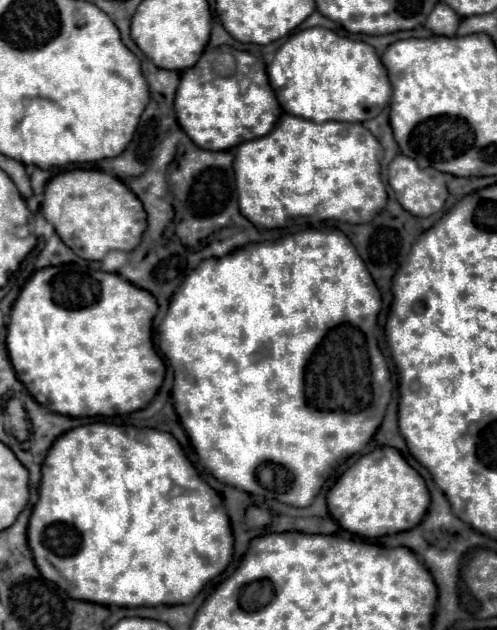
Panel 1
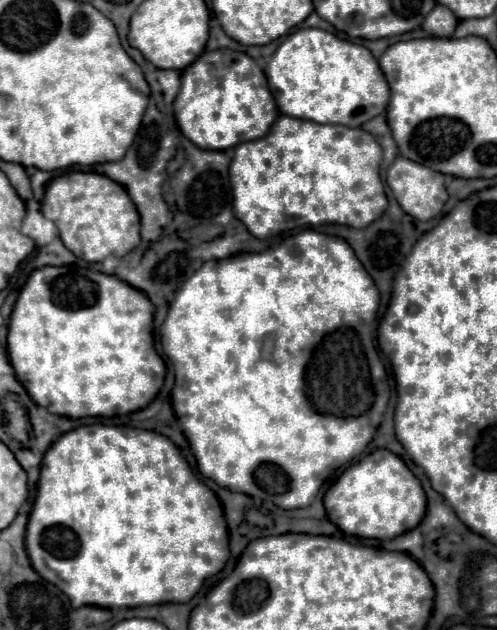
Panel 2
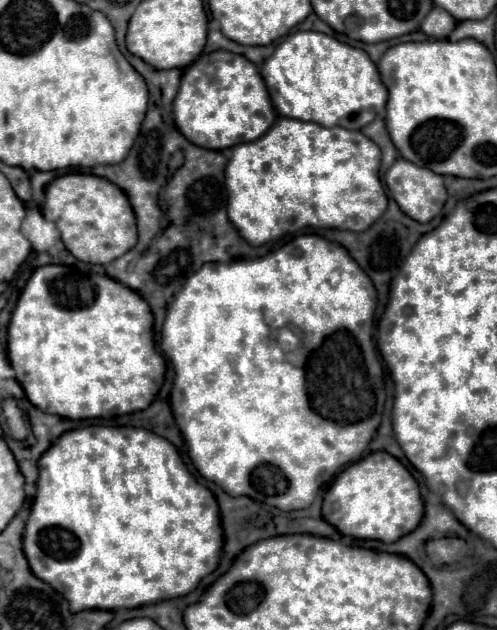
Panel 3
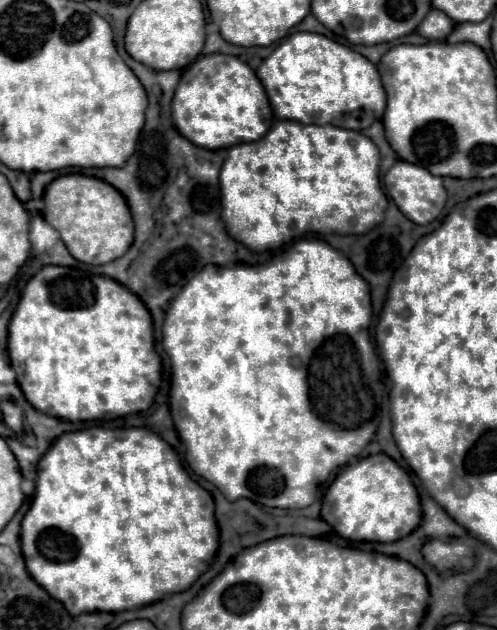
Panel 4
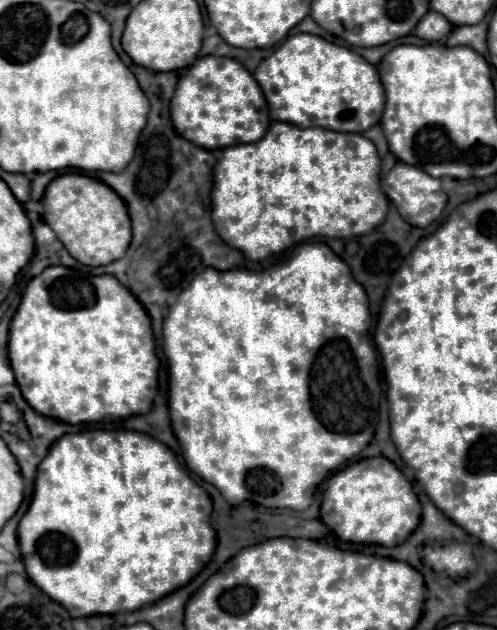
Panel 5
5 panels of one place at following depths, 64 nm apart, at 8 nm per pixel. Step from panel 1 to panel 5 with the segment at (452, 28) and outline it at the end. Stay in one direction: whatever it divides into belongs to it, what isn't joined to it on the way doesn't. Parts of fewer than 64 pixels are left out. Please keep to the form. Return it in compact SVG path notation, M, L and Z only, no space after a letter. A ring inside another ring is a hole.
M428 12L416 26L416 36L428 42L444 42L452 30L452 24L440 16L440 12Z

